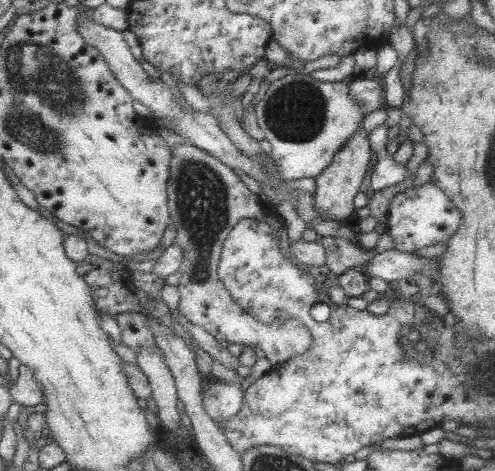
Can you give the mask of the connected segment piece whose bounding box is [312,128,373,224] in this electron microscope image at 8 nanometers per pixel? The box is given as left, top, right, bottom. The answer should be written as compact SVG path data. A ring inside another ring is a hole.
M360 128L351 135L341 150L333 155L333 162L325 167L321 174L314 177L313 209L317 211L317 215L323 215L326 220L335 220L341 224L347 223L345 218L353 212L351 200L363 182L363 176L365 176L365 170L369 166L372 152L373 149L368 143L368 135L363 128Z

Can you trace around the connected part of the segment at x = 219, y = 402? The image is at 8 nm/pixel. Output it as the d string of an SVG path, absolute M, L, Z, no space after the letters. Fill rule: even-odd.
M210 381L205 384L202 391L202 404L207 416L216 423L223 423L237 414L243 398L241 390L241 381L223 384L216 381Z

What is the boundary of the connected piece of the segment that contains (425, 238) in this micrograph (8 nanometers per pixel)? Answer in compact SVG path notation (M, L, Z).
M409 187L389 200L385 232L391 237L393 249L412 253L436 242L449 242L453 234L460 230L462 217L452 199L439 187Z

